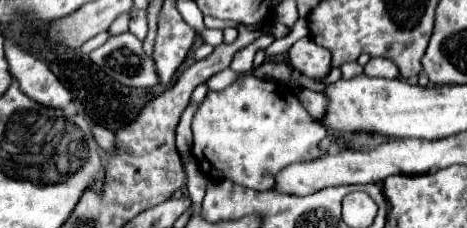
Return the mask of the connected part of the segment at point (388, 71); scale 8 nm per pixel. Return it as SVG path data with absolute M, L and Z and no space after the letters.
M371 58L371 60L365 64L365 76L395 80L395 78L399 78L399 70L397 70L397 66L395 66L391 60L387 60L387 58Z

